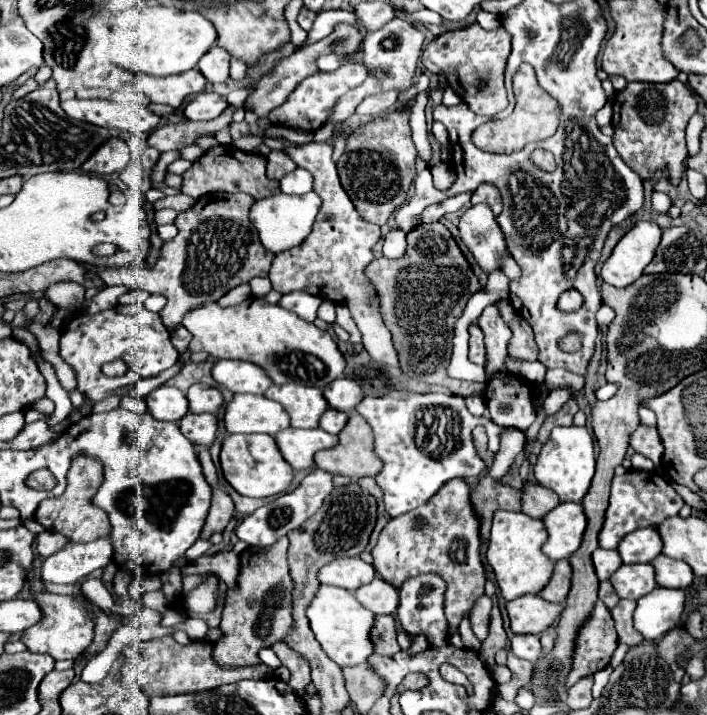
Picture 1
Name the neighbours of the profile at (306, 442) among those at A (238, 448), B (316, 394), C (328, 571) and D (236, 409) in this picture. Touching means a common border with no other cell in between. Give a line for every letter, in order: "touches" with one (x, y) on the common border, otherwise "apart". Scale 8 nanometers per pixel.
A: touches (282, 454)
B: touches (304, 428)
C: apart
D: touches (282, 429)

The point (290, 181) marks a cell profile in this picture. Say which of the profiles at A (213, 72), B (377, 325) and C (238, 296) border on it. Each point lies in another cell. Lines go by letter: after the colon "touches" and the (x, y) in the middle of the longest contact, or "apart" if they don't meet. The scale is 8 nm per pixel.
A: apart
B: touches (310, 173)
C: apart

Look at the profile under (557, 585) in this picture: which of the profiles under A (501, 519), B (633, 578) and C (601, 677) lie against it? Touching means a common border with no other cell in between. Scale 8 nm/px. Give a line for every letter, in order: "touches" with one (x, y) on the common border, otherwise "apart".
A: touches (548, 580)
B: apart
C: apart

